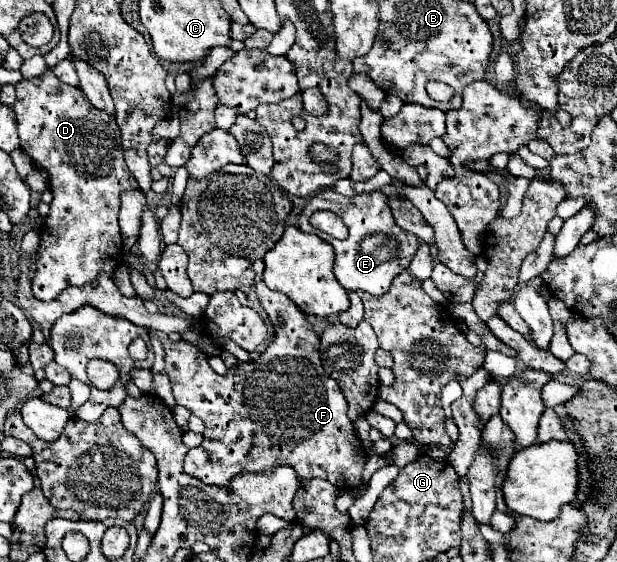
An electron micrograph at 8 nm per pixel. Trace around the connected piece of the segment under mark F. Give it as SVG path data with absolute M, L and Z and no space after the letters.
M260 280L256 282L256 294L274 324L276 338L270 348L266 348L258 358L254 358L252 362L238 362L228 370L226 376L218 376L210 368L208 356L190 342L180 340L174 344L164 332L152 328L148 330L162 342L166 350L166 374L170 376L176 402L186 406L206 424L204 442L186 454L184 470L206 484L228 486L230 480L242 472L260 474L278 466L290 466L296 470L298 480L324 478L342 492L356 492L362 486L366 452L352 428L352 420L346 416L346 400L340 388L322 368L318 334L312 330L306 314L298 310L298 306L292 304L292 300L282 292L272 292Z

